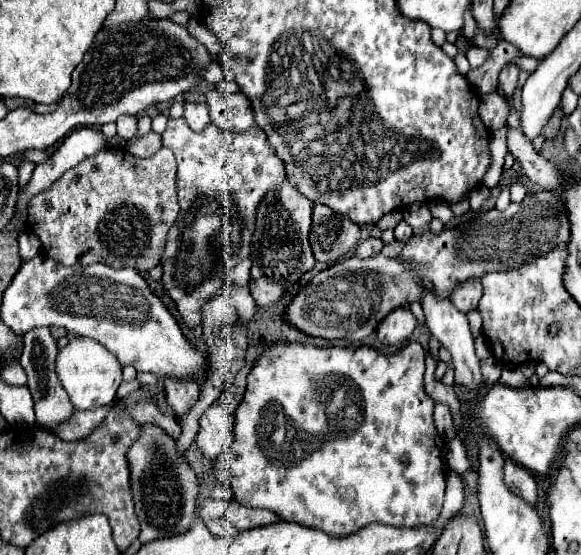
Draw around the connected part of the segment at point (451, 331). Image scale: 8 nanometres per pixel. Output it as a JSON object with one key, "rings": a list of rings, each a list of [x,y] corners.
{"rings":[[[428,293],[422,301],[424,313],[426,313],[426,323],[430,329],[430,335],[452,353],[454,359],[454,367],[456,367],[456,383],[458,385],[468,385],[470,389],[482,387],[482,375],[480,375],[480,361],[474,355],[474,339],[470,335],[470,327],[468,327],[468,319],[466,315],[462,315],[450,301],[438,301],[432,293]]]}

